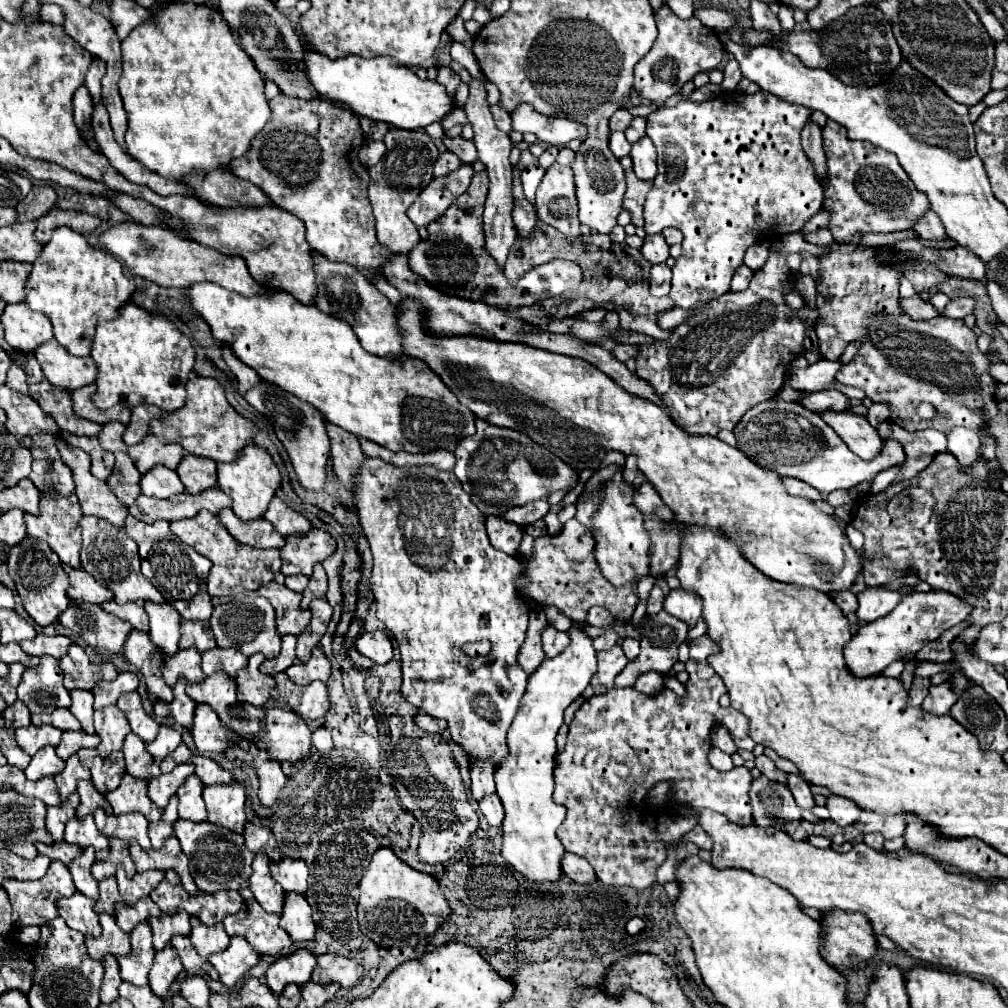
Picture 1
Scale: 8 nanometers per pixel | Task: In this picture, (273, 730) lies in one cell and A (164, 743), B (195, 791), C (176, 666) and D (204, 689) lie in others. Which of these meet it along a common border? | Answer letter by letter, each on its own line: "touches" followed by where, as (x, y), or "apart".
A: apart
B: apart
C: apart
D: touches (263, 724)

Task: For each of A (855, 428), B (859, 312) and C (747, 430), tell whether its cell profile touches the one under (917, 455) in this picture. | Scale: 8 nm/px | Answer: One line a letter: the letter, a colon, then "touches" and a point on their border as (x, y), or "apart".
A: touches (879, 434)
B: touches (938, 430)
C: touches (901, 446)

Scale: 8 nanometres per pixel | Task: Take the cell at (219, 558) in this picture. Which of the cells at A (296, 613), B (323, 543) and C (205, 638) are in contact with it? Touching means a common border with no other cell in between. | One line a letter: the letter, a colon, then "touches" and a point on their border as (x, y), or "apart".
A: touches (265, 584)
B: touches (280, 559)
C: apart

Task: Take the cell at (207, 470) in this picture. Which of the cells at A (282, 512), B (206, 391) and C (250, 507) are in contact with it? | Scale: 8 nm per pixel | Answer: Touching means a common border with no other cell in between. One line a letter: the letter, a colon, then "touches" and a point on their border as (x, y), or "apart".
A: apart
B: touches (202, 456)
C: touches (216, 474)

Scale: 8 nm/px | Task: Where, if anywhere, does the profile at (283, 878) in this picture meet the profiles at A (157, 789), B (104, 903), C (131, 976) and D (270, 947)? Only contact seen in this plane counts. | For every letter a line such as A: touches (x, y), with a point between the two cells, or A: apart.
A: apart
B: apart
C: apart
D: apart

